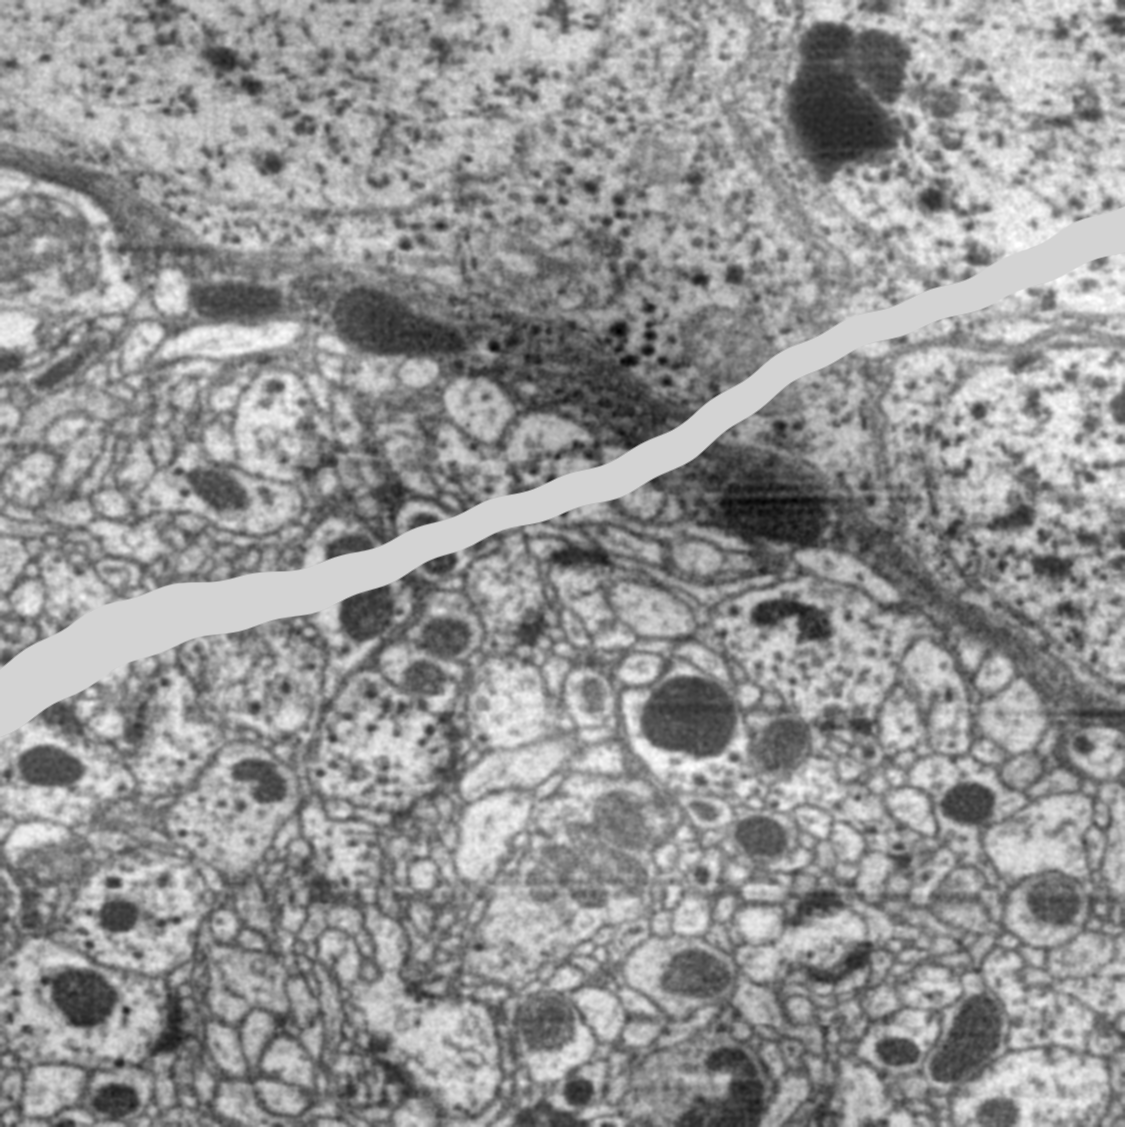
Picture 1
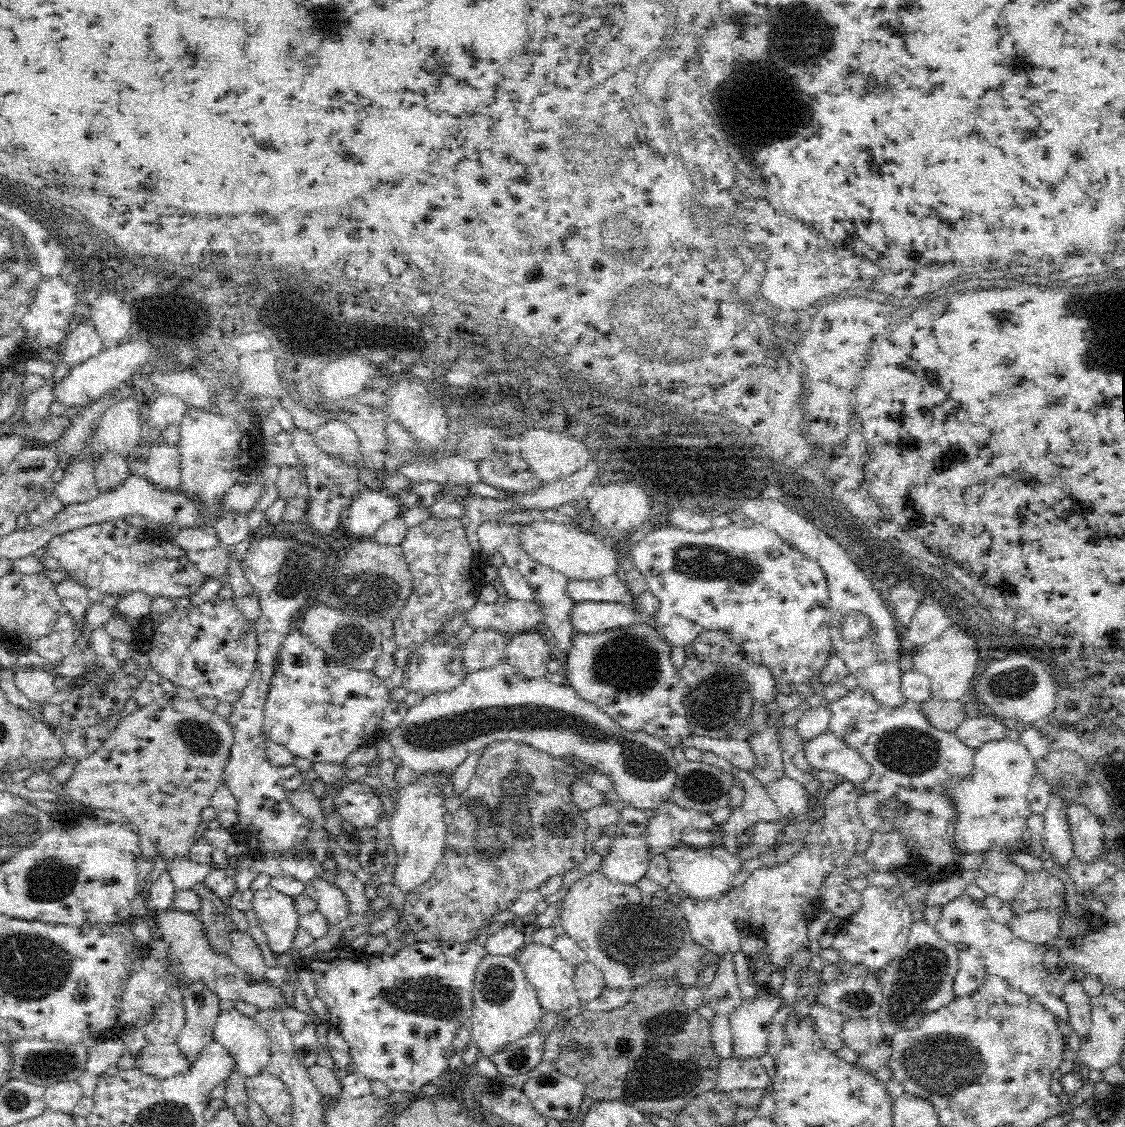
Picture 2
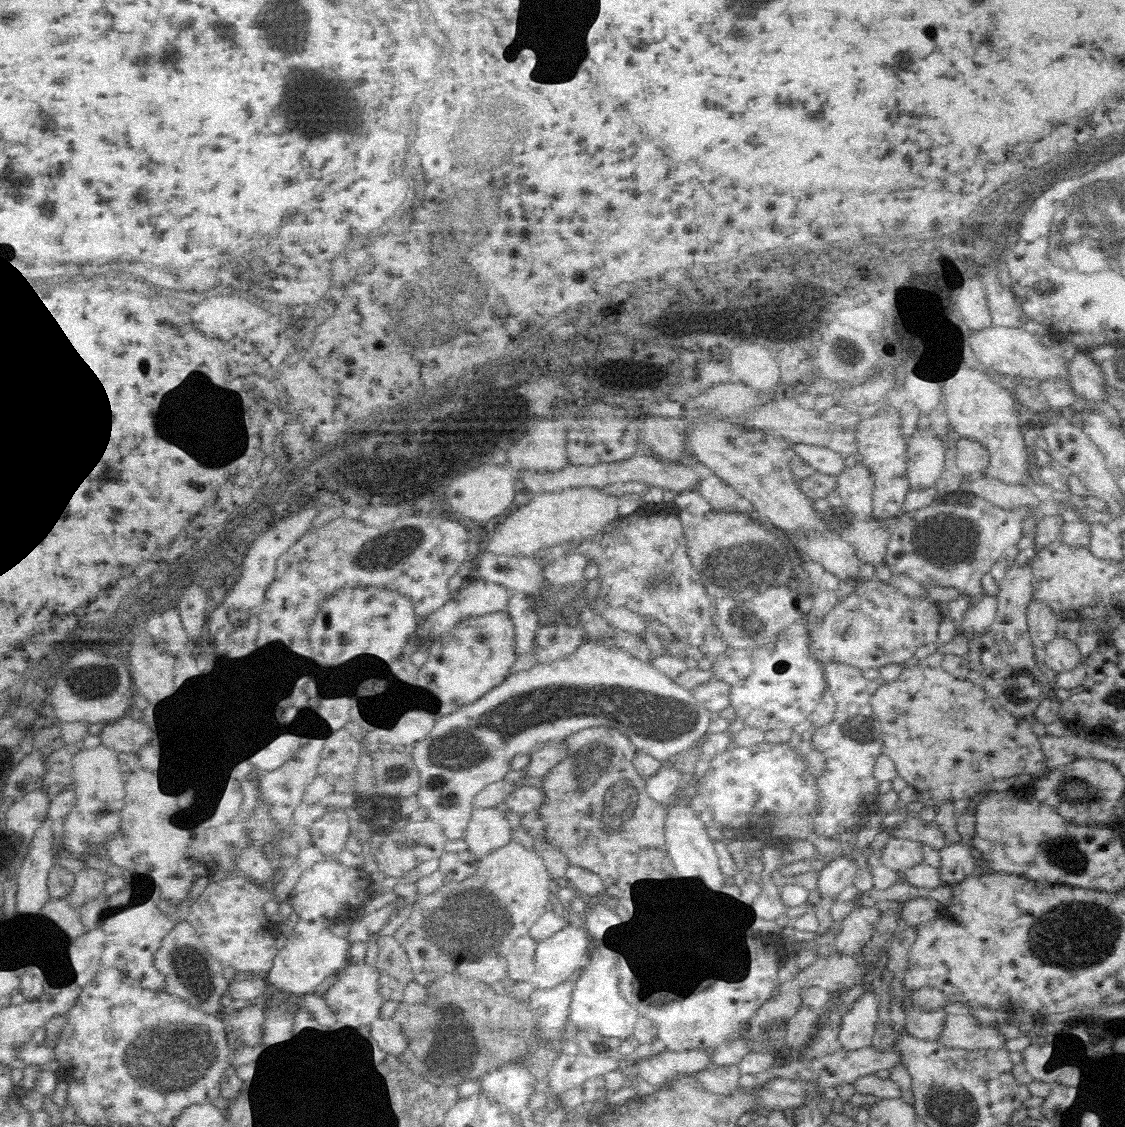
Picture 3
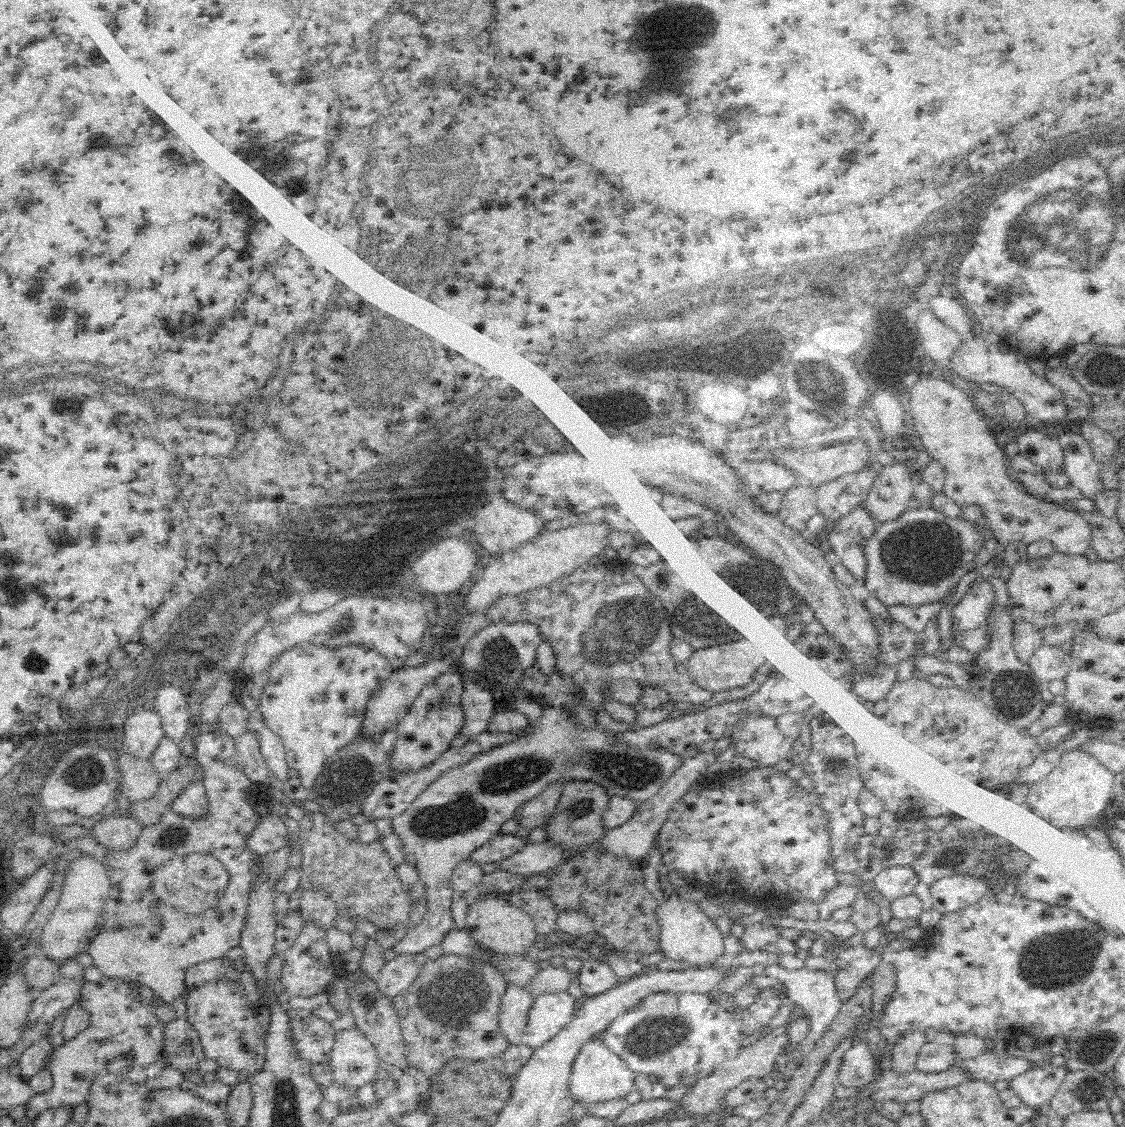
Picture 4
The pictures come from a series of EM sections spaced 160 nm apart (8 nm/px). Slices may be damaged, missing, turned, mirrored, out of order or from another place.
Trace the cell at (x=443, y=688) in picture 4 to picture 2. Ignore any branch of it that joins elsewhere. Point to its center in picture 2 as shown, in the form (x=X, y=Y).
(x=626, y=672)

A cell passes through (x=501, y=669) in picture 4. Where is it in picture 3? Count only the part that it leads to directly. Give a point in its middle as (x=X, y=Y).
(x=568, y=571)

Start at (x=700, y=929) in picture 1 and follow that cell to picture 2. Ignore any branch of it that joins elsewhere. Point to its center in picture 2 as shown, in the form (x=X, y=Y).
(x=627, y=864)

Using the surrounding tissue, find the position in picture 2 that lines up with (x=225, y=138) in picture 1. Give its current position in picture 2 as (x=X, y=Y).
(x=157, y=153)

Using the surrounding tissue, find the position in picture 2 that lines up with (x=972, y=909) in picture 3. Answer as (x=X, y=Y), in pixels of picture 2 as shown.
(x=133, y=930)

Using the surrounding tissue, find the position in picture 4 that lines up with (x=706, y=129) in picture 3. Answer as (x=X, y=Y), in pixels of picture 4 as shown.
(x=650, y=171)

